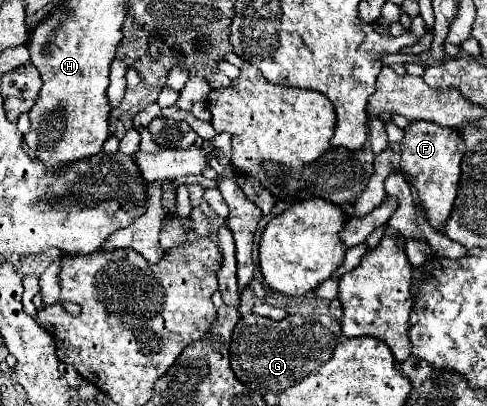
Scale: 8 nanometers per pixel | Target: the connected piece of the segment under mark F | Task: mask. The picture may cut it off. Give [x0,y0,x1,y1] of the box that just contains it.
[401,121,465,231]

